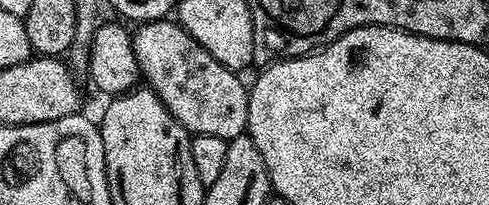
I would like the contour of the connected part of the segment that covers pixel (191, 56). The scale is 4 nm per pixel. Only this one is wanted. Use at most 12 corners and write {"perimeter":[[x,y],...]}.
{"perimeter":[[176,19],[131,36],[143,80],[190,134],[234,140],[249,88]]}

